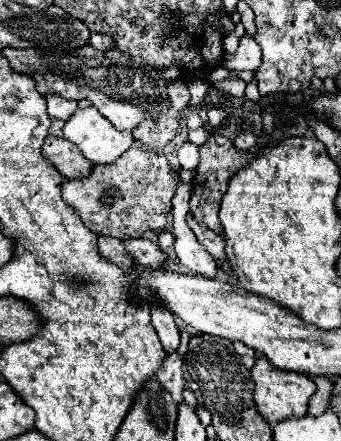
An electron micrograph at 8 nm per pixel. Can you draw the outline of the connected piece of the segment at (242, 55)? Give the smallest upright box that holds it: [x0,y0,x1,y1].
[220,34,262,72]

